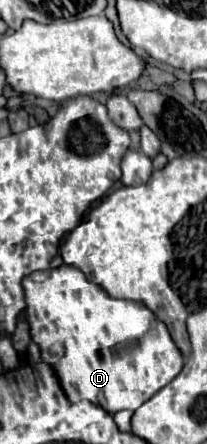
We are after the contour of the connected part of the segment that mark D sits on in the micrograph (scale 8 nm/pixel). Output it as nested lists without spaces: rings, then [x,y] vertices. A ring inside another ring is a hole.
[[[59,266],[55,270],[47,268],[47,270],[41,270],[41,272],[33,272],[29,274],[25,280],[23,280],[23,288],[25,288],[25,300],[27,300],[27,308],[25,308],[25,316],[29,320],[29,326],[31,326],[31,338],[35,344],[39,344],[41,348],[41,358],[43,362],[51,364],[61,380],[61,386],[65,390],[65,394],[69,396],[71,402],[79,402],[79,400],[89,400],[93,404],[99,404],[101,408],[105,408],[107,412],[115,414],[119,410],[137,410],[143,402],[147,402],[155,392],[159,392],[163,386],[167,386],[183,368],[183,356],[179,352],[179,348],[175,346],[175,342],[171,340],[169,336],[169,330],[167,326],[147,308],[143,306],[141,302],[135,302],[135,300],[119,300],[119,298],[111,298],[99,284],[95,282],[89,282],[85,278],[85,274],[79,270],[79,268],[73,268],[73,266]]]

